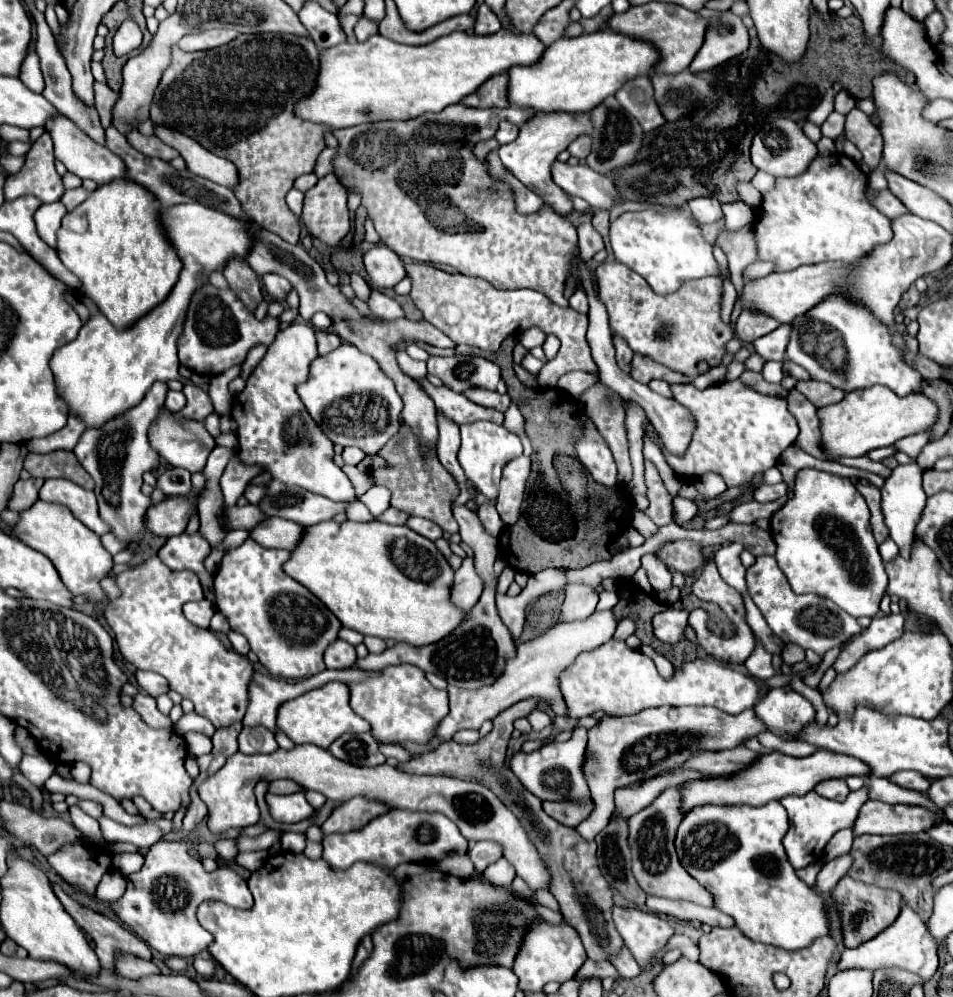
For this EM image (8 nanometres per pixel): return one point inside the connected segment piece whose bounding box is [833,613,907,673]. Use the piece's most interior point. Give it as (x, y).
(883, 630)

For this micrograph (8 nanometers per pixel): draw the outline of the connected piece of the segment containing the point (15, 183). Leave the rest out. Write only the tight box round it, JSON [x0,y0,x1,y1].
[5,131,65,203]

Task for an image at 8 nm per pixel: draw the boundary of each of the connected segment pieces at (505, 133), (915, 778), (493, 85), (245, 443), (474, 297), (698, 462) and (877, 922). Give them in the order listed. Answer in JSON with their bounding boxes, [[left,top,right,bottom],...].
[[495,121,519,145],[889,771,931,791],[461,73,507,107],[233,321,357,501],[405,263,597,388],[665,381,799,487],[831,877,901,947]]

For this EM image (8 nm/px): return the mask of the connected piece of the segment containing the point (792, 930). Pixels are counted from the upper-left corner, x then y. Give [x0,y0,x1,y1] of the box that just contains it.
[677,801,827,949]

